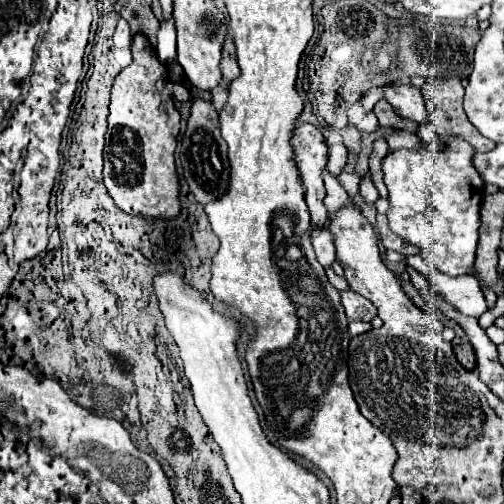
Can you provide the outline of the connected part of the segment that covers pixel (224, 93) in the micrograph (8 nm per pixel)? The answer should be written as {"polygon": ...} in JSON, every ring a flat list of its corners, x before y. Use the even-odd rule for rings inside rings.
{"polygon":[[216,86,211,90,212,94,212,103,217,111,222,110,224,108,227,99,228,99,228,90,223,89,220,86]]}

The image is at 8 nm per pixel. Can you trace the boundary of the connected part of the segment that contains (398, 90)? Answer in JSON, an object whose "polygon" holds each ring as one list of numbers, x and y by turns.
{"polygon":[[392,84,384,88,372,88,370,92,364,94,362,108,366,112,372,112,374,104,380,98,386,98,392,104,394,112,406,120,412,120,416,124,428,122,428,112,426,112,426,104,424,104,424,96,420,88,412,84]]}

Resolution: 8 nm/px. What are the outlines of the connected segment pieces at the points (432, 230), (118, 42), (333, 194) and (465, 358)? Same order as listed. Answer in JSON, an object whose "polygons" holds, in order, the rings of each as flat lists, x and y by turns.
{"polygons":[[[450,138,446,140,450,146,448,154,438,152,438,148,422,146,422,150,392,150,386,156,386,162,382,162,384,170,384,182,390,192,390,212,388,212,388,226,394,234,404,238,406,242,420,248,420,256,424,258,426,266,440,270,448,276,462,276,470,274,478,244,478,228,480,228,480,202,484,196,484,184,472,166,470,158,474,154,474,148,470,144,462,142,462,138]],[[120,18,118,20,118,26,116,26,116,30,114,30,114,46,126,46,126,44,130,44,132,42,132,32,130,32,130,26,128,26,128,22,124,20,124,18]],[[325,168,322,171,322,179,326,188,326,196,323,202,327,209,327,215,330,216,336,210,346,206,346,204,353,204,353,202,351,197,339,184,336,176,331,175]],[[458,344,458,346,454,346,454,354,456,354,456,358,460,360,460,364,464,368,474,370,476,360,474,360,474,350,470,348,470,344]]]}

